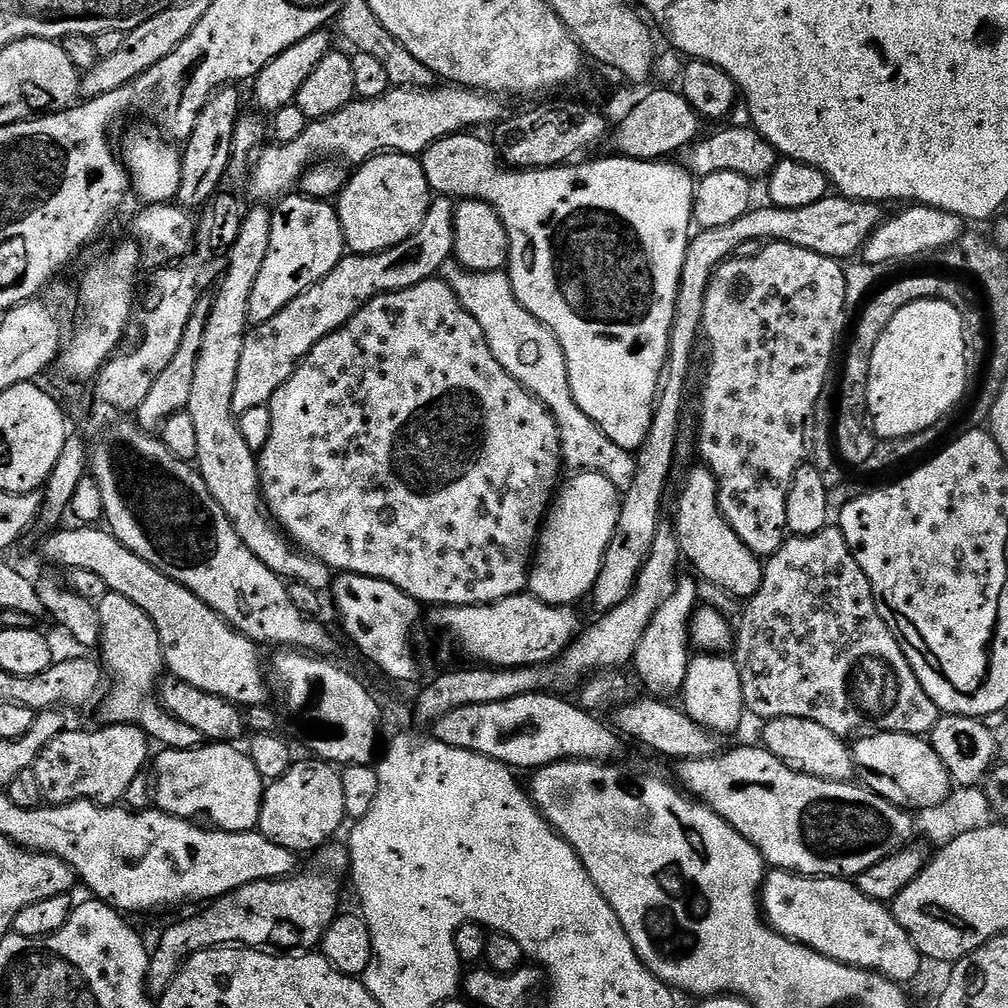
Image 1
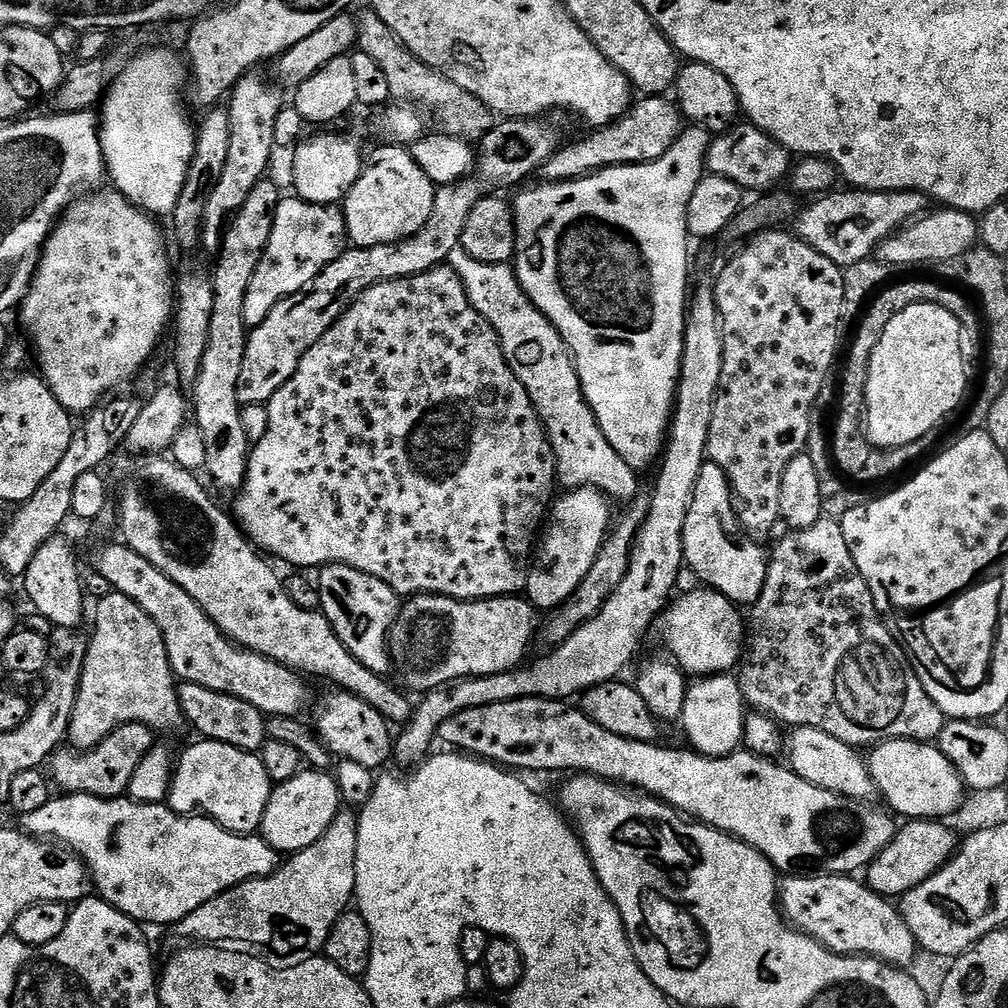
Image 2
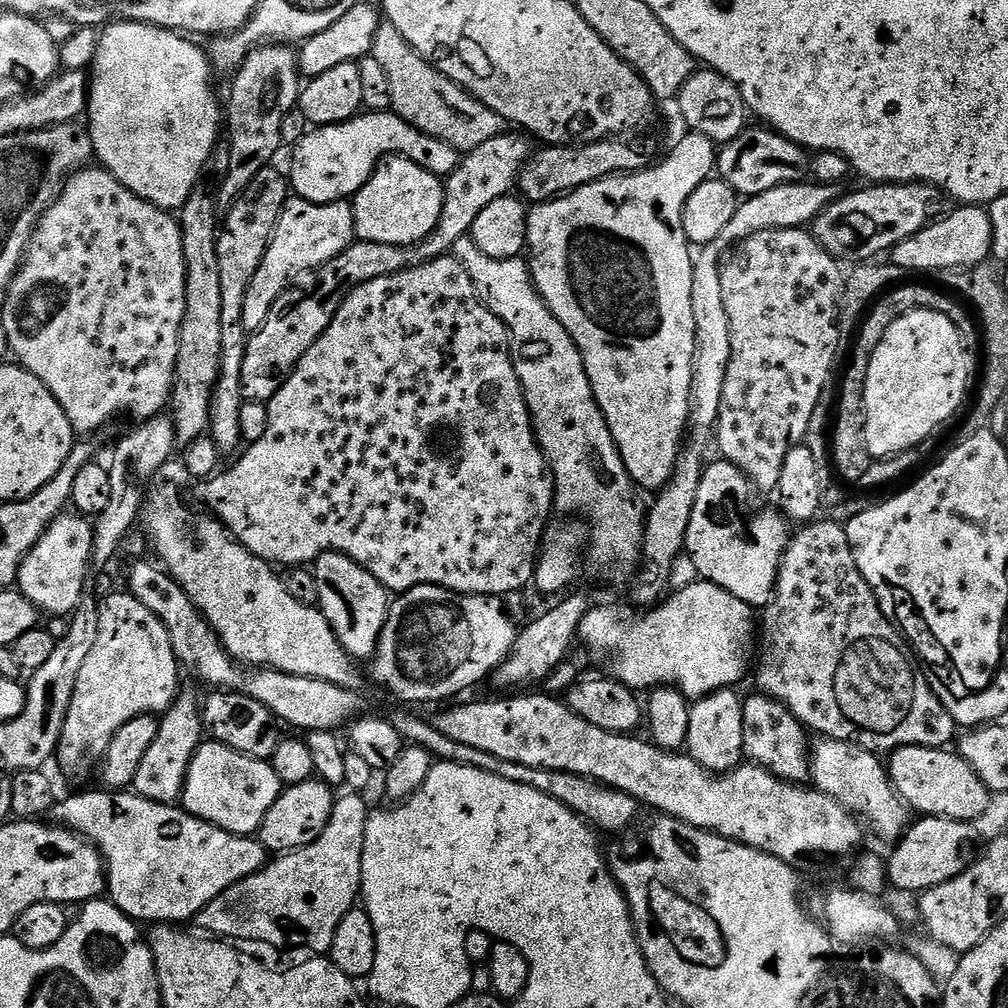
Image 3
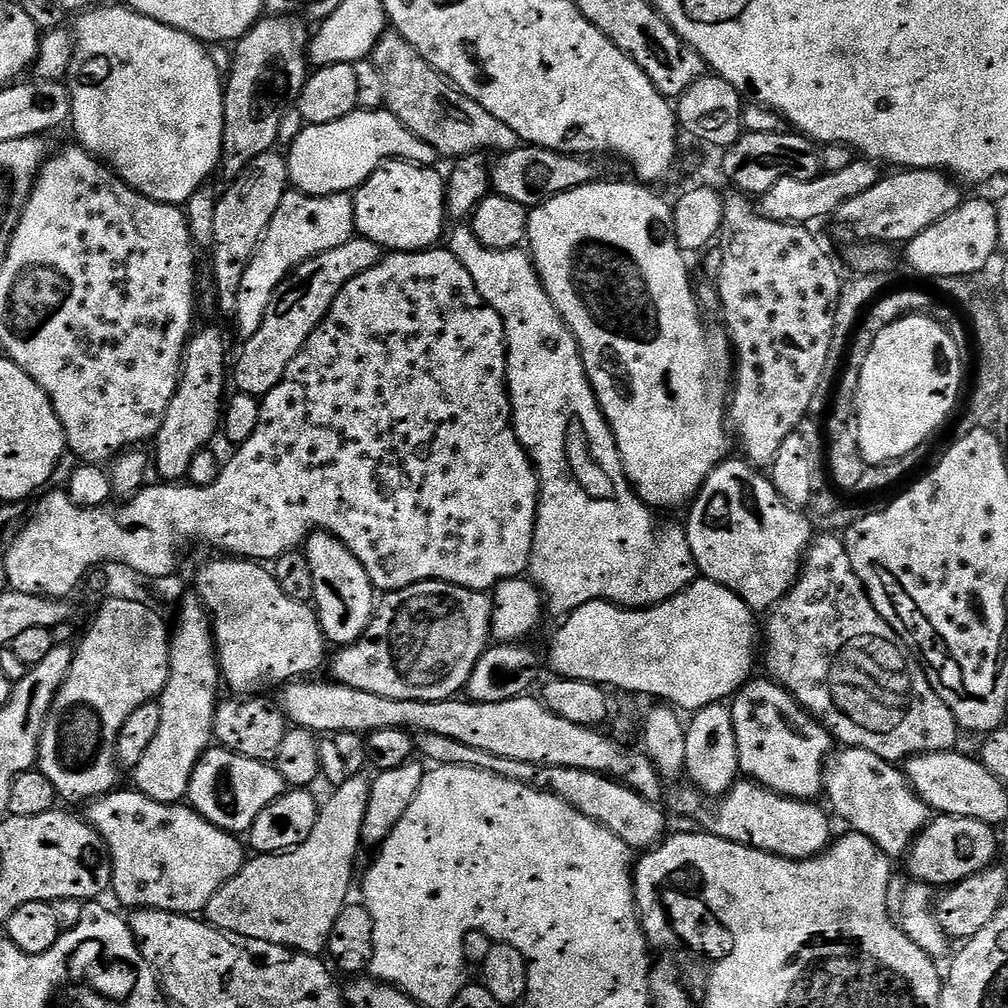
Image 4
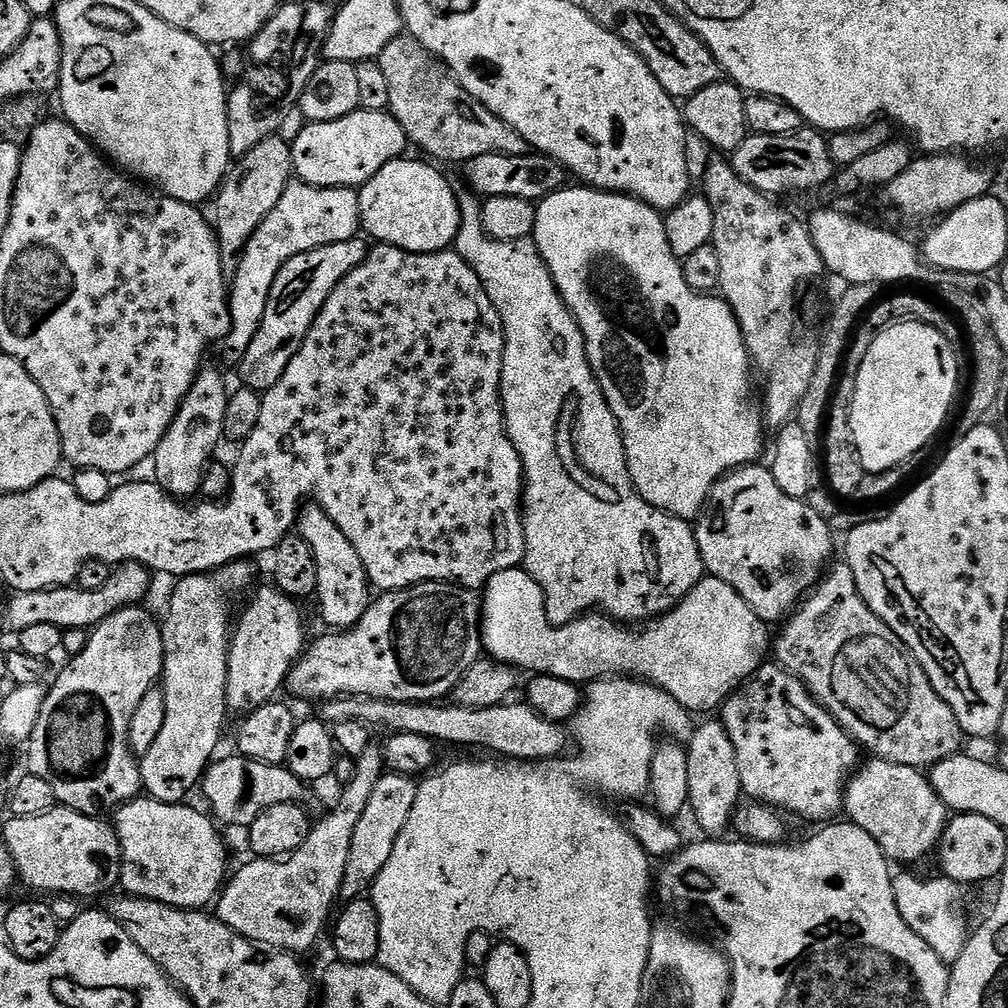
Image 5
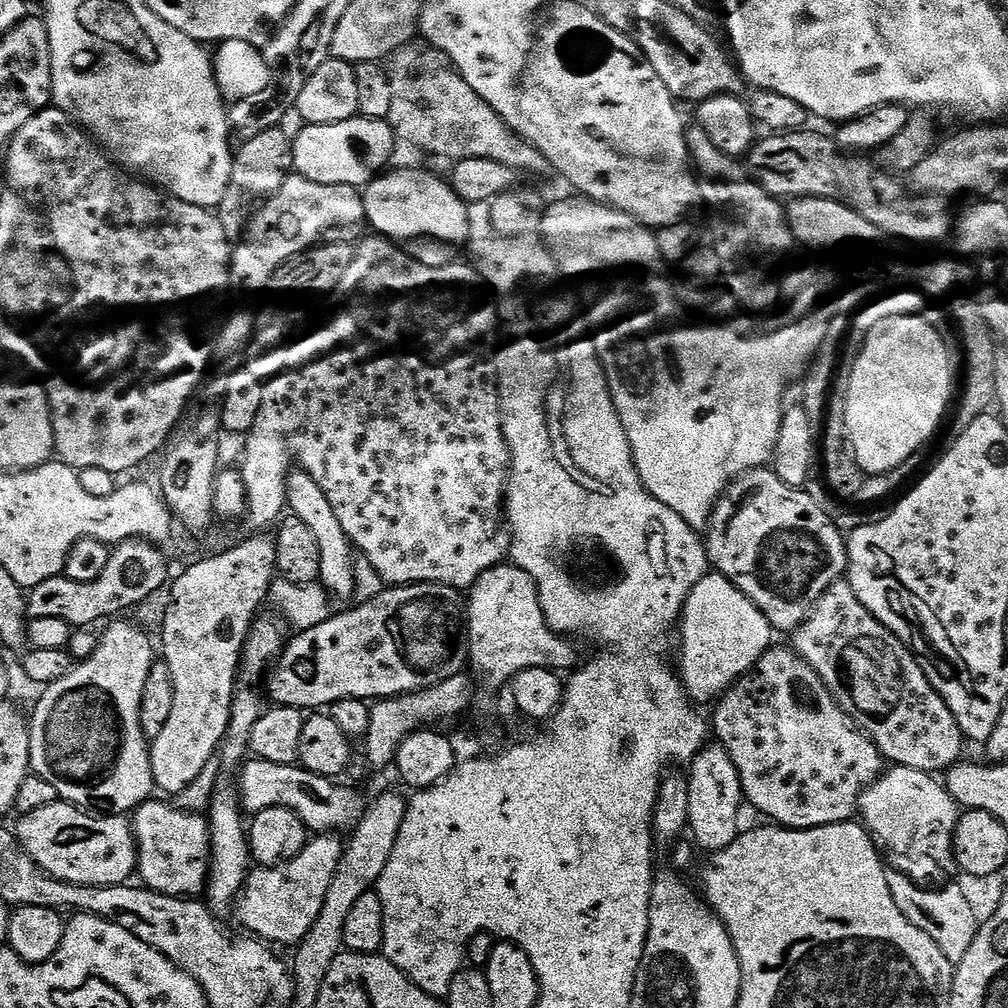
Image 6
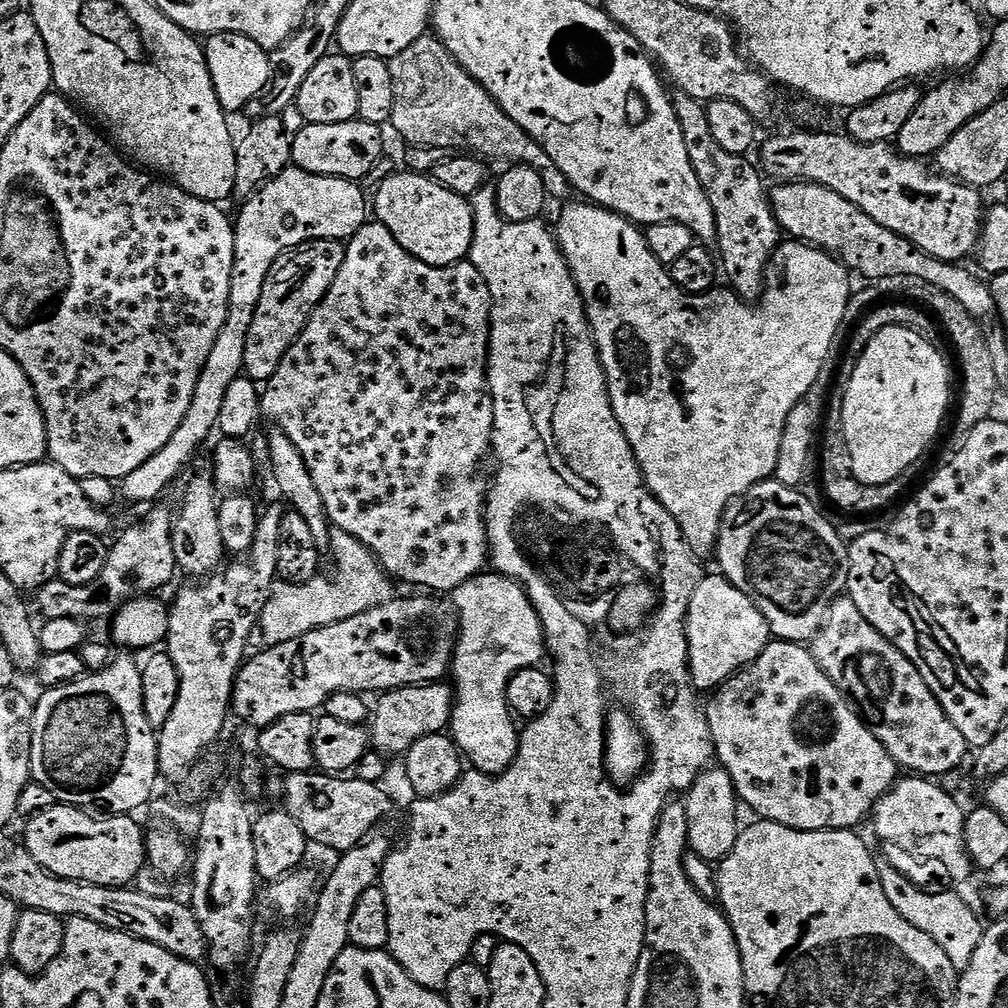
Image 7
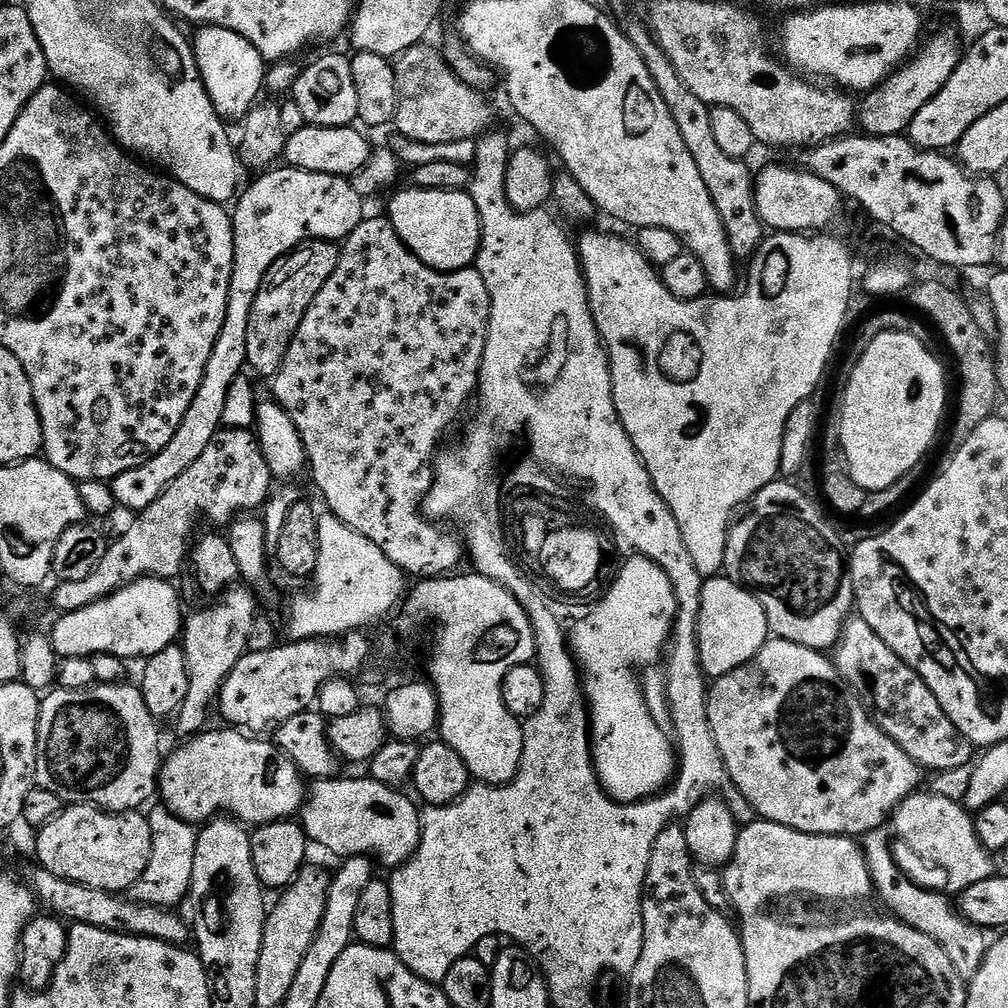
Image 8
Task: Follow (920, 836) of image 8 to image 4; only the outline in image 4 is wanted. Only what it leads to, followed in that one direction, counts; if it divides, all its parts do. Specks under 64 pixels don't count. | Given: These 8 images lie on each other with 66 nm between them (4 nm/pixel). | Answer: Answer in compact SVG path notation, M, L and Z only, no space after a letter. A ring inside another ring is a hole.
M847 746L829 756L824 765L824 792L832 803L831 811L836 811L851 831L873 840L889 858L903 857L930 819L928 804L912 789L907 775L896 768L895 763L870 754L870 750Z

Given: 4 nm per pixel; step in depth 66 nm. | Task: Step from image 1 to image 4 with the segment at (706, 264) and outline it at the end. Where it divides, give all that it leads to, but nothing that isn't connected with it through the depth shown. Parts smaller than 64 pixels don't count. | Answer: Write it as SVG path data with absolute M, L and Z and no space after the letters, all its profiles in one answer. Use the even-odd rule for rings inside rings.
M910 168L896 170L891 174L893 176L885 175L877 184L870 186L870 190L858 194L858 198L850 198L850 202L846 202L834 214L834 220L837 220L844 227L846 235L853 236L853 241L875 242L885 246L907 245L909 240L914 239L918 234L922 234L922 230L934 226L934 222L946 218L946 214L953 212L966 199L965 193L960 193L961 185L947 172Z

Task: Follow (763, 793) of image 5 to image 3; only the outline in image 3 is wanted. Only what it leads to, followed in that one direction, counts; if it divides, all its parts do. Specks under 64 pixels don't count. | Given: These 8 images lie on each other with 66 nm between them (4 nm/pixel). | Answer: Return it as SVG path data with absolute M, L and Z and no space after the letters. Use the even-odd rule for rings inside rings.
M763 694L743 701L742 746L745 757L789 784L803 785L810 776L810 736L784 704Z

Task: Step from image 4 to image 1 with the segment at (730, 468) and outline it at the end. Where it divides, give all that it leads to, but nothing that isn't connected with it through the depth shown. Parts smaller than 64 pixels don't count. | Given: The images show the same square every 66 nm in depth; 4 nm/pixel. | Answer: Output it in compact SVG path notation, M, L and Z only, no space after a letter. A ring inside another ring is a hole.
M696 466L684 480L680 501L676 504L674 531L683 559L696 567L695 575L701 581L709 580L714 587L732 596L755 596L764 577L761 557L755 556L724 521L716 502L716 479L703 466Z

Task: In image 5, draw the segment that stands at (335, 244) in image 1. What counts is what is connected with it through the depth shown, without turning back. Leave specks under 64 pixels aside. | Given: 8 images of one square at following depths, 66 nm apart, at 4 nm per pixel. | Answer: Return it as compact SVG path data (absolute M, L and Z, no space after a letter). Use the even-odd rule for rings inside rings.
M293 182L286 186L282 198L278 198L278 206L266 214L262 226L254 230L254 238L245 246L240 254L240 264L236 273L230 277L230 295L228 309L232 325L230 334L222 342L224 360L232 366L239 365L246 350L250 350L250 342L254 342L254 334L258 334L258 326L262 326L262 314L266 314L266 302L270 298L270 290L274 286L274 278L278 278L278 270L290 262L298 254L306 250L314 250L318 246L330 246L334 242L346 242L361 231L360 227L360 194L354 188L319 188L313 184Z

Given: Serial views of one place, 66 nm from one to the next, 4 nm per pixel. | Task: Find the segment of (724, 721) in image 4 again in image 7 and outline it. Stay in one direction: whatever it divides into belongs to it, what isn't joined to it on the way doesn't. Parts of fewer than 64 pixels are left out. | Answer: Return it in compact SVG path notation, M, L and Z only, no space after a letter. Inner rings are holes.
M710 766L686 794L686 822L690 822L688 835L690 851L709 862L719 862L728 857L742 831L736 804L738 805L736 787L730 774L726 774L726 770L722 767Z

